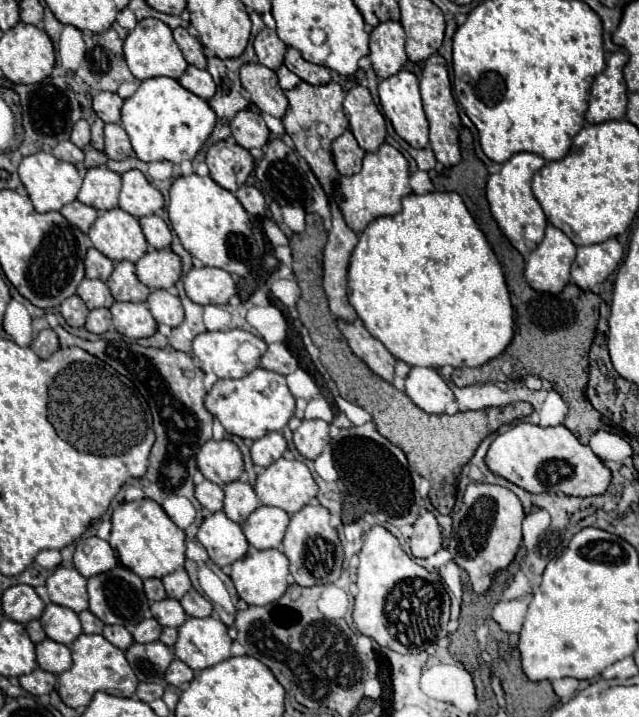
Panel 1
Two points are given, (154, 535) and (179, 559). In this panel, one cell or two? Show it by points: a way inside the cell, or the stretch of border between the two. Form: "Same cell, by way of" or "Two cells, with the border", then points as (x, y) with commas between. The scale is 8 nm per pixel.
Same cell, by way of (163, 554)

